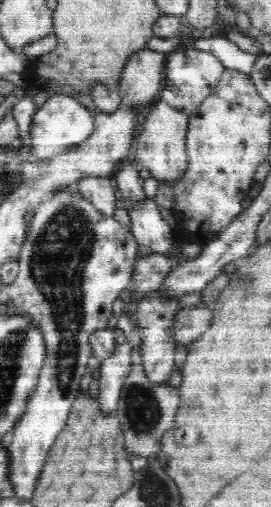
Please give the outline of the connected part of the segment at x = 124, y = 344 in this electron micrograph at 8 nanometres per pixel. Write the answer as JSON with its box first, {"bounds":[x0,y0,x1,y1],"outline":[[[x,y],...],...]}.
{"bounds":[97,326,133,415],"outline":[[[115,326],[112,329],[117,338],[116,352],[100,363],[100,389],[97,402],[106,415],[115,415],[121,390],[131,371],[131,348],[133,342]]]}

